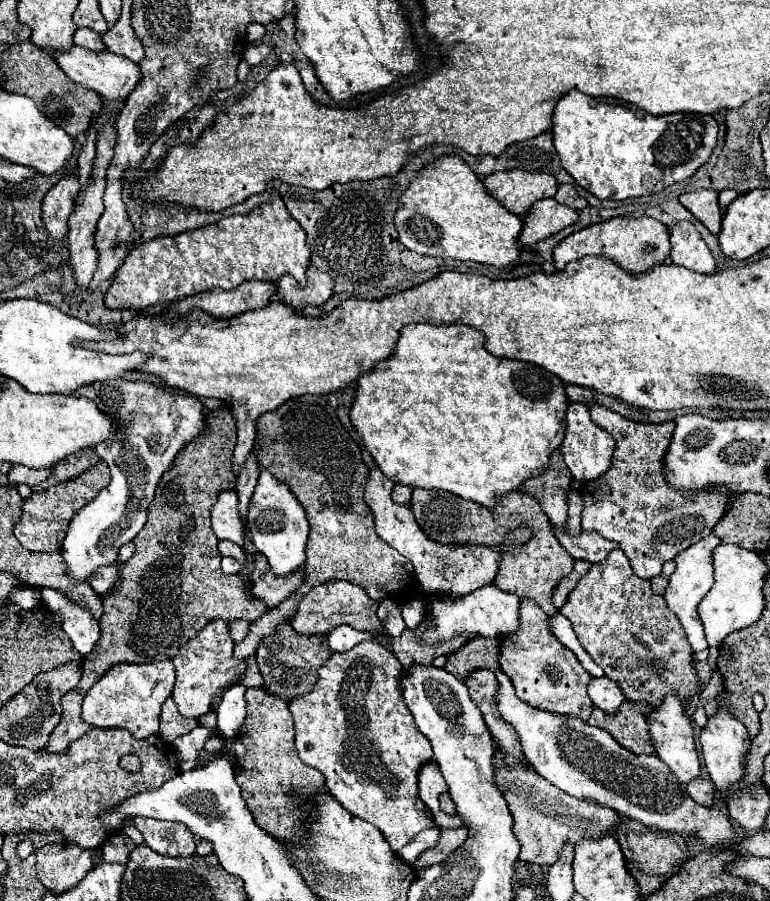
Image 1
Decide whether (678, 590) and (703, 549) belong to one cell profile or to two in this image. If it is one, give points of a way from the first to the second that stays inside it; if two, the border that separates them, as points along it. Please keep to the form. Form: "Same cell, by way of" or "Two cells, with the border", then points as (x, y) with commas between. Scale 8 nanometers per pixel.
Same cell, by way of (694, 571)

